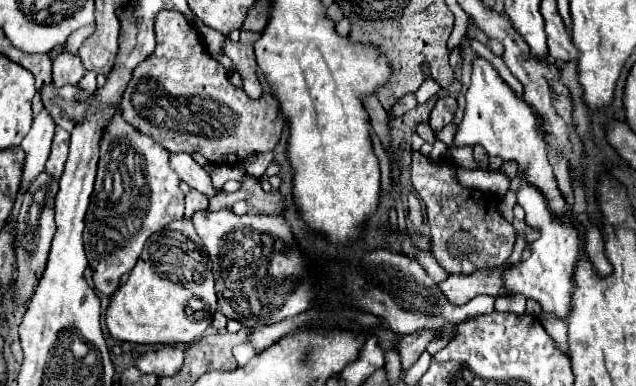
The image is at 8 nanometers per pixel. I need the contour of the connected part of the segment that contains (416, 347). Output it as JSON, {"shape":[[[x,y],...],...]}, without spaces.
{"shape":[[[413,332],[409,336],[403,336],[399,346],[397,346],[397,352],[401,356],[401,368],[409,370],[417,362],[419,354],[427,348],[427,344],[435,336],[441,336],[441,334],[435,334],[435,332]]]}

